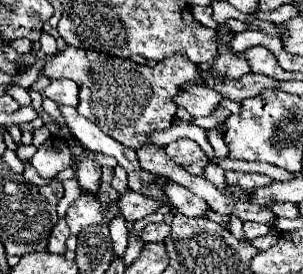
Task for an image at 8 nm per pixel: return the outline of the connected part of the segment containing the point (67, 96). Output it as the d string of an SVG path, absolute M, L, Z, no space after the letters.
M56 79L44 89L44 95L48 95L52 101L56 101L58 105L70 105L70 107L78 107L78 93L80 93L80 87L70 79Z

